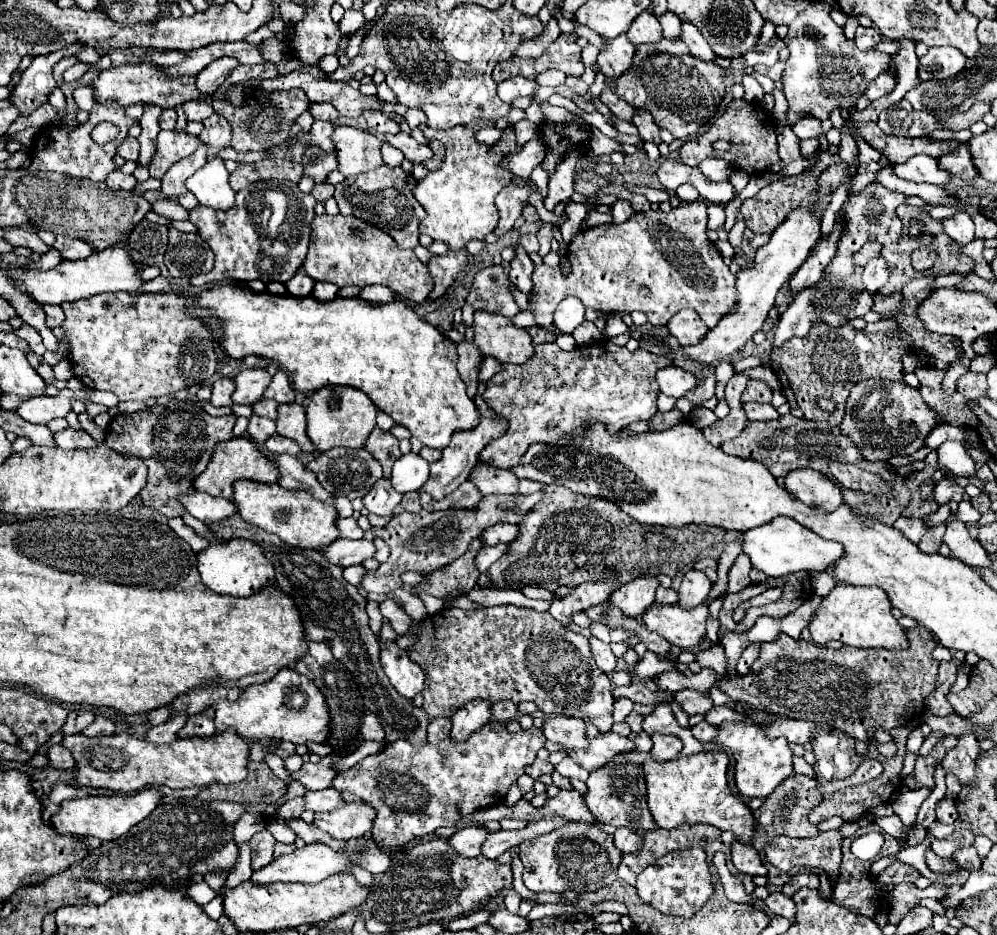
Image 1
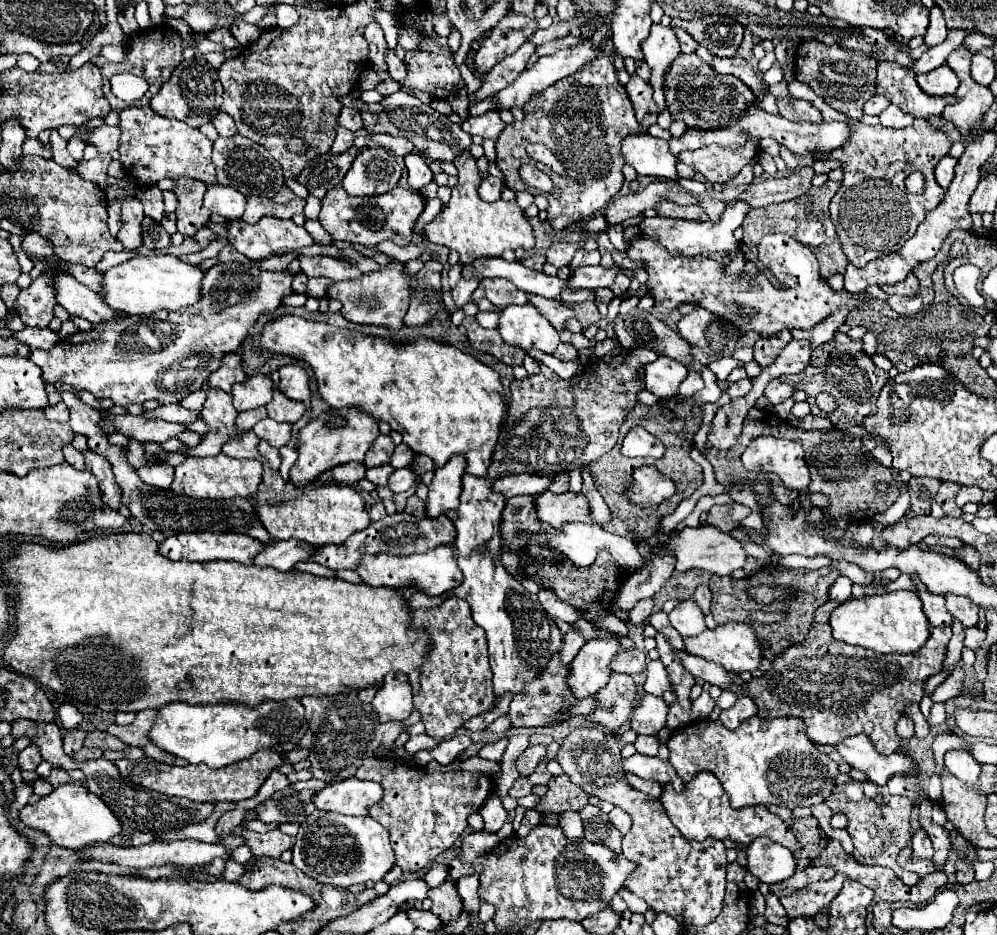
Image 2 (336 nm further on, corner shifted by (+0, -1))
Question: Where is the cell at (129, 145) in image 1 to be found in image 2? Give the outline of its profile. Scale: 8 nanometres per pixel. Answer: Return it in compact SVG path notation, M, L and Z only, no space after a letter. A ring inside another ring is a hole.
M101 125L89 135L87 143L95 145L99 149L99 153L113 153L119 149L119 139L121 139L119 125L115 125L115 127Z

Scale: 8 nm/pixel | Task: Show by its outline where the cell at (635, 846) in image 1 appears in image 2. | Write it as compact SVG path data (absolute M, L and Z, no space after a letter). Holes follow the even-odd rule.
M615 807L615 809L609 813L609 821L613 823L613 827L615 827L621 835L627 835L627 831L631 829L631 817L629 817L623 809L619 809L619 807Z

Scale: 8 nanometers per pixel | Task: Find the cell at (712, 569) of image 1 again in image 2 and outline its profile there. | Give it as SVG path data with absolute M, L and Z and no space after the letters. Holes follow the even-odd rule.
M701 583L695 593L693 593L693 599L697 601L697 605L701 607L701 611L707 615L709 613L709 605L711 605L711 589L707 583Z

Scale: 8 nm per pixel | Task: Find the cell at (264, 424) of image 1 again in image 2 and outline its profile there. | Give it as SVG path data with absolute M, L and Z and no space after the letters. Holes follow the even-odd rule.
M261 419L255 427L253 427L253 433L259 437L259 439L265 439L269 445L273 447L283 447L289 443L289 437L291 437L291 425L283 425L283 423L277 423L273 419Z

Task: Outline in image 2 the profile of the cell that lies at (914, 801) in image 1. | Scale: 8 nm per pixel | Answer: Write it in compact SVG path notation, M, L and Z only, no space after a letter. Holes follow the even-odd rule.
M953 749L945 753L945 769L957 775L965 783L977 783L981 773L981 765L967 751L961 749Z

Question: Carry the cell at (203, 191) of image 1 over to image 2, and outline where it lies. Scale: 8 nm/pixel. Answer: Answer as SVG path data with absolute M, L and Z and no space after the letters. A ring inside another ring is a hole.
M209 185L205 193L205 207L225 219L241 219L245 209L245 197L237 189L225 185Z

